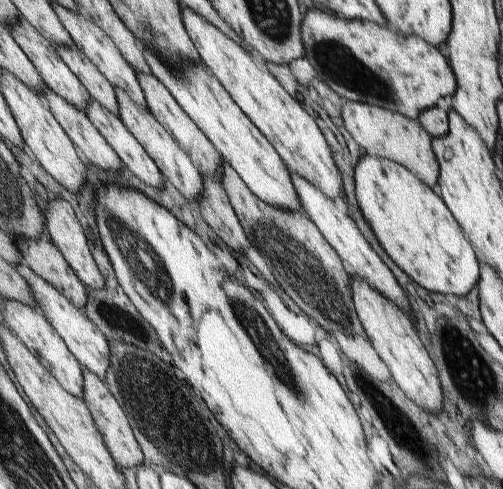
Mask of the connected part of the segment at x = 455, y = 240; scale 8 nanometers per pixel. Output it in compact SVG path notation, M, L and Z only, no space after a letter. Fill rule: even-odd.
M366 155L355 167L356 199L388 257L425 290L468 295L481 279L476 255L444 201L408 168Z

